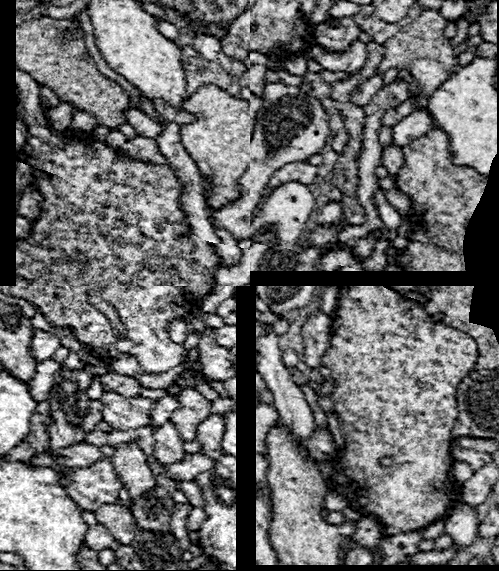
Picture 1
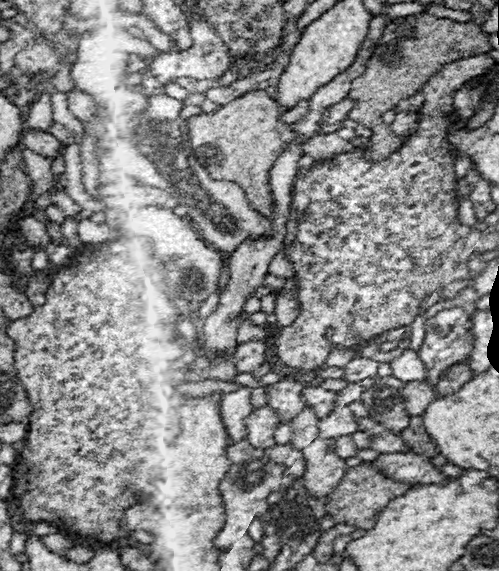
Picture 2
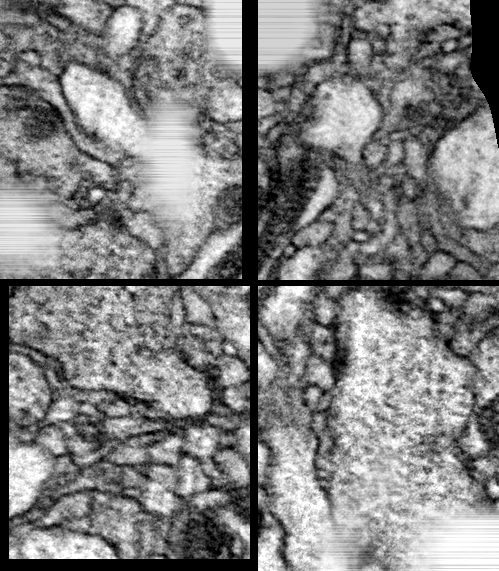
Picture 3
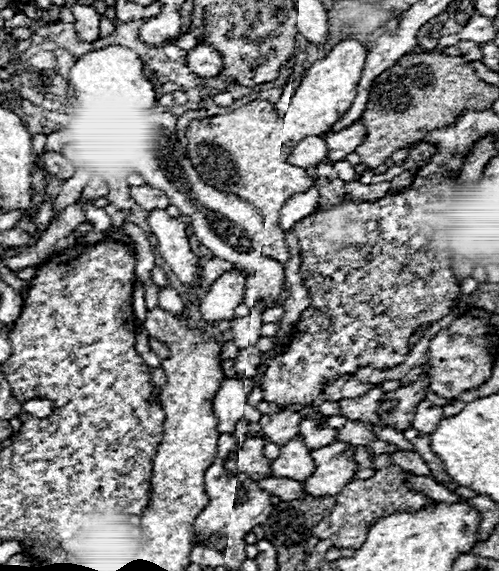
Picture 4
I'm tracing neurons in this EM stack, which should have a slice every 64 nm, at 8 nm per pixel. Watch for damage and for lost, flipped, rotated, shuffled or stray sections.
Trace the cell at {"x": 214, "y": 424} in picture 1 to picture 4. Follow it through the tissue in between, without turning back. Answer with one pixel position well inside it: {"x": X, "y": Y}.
{"x": 249, "y": 459}

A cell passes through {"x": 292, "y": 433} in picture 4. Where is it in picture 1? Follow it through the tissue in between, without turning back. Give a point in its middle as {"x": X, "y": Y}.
{"x": 195, "y": 407}

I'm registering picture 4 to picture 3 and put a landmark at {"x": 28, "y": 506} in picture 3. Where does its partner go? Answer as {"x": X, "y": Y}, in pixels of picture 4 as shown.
{"x": 451, "y": 478}

